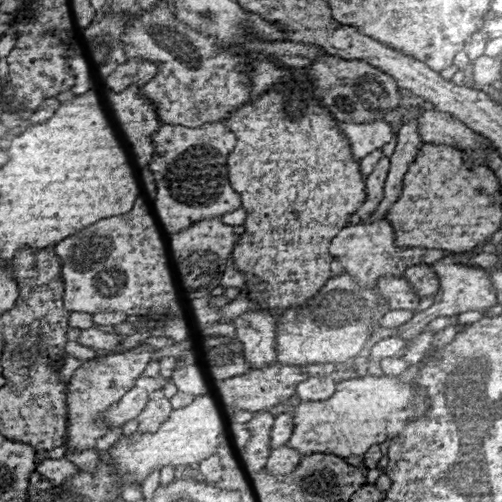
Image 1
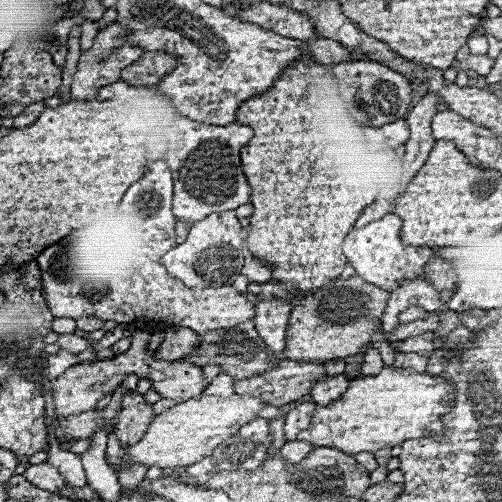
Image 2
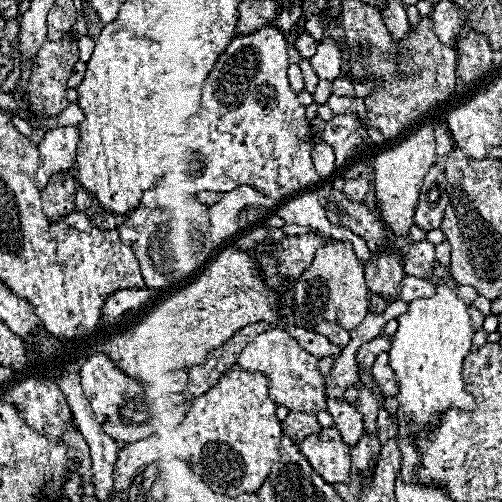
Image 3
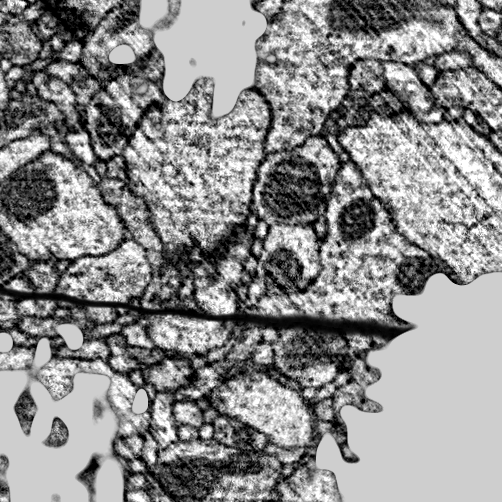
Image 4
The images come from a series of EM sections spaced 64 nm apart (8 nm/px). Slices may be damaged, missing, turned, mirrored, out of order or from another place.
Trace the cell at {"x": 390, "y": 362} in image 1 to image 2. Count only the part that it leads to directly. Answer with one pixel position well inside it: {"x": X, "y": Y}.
{"x": 417, "y": 363}

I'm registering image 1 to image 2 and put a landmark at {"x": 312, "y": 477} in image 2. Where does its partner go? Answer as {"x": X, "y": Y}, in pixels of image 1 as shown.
{"x": 303, "y": 480}

